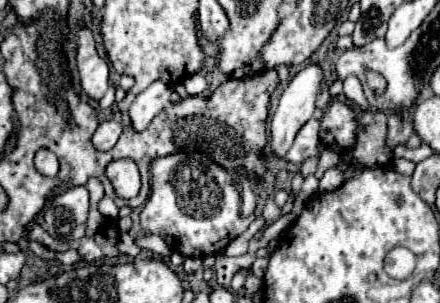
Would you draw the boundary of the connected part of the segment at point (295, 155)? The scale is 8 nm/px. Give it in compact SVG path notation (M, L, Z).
M308 120L302 130L298 132L290 152L286 154L286 160L292 164L302 164L308 158L316 158L318 156L318 146L320 146L320 138L318 138L318 120Z

